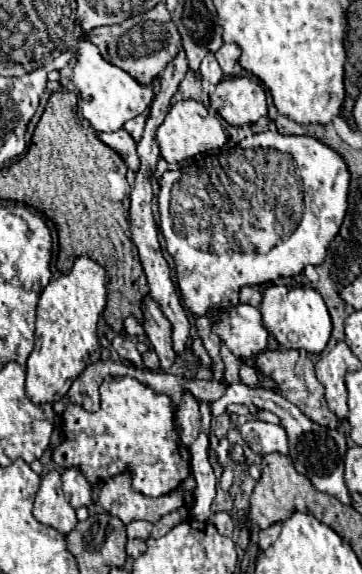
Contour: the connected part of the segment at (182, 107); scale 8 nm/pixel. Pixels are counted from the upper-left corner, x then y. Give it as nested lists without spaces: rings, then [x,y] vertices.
[[[197,100],[175,102],[169,108],[163,124],[157,130],[157,142],[161,148],[161,156],[167,162],[183,162],[183,160],[187,160],[199,152],[221,148],[225,144],[225,140],[227,140],[227,136],[225,136],[221,122],[213,114],[209,114],[207,108]]]

